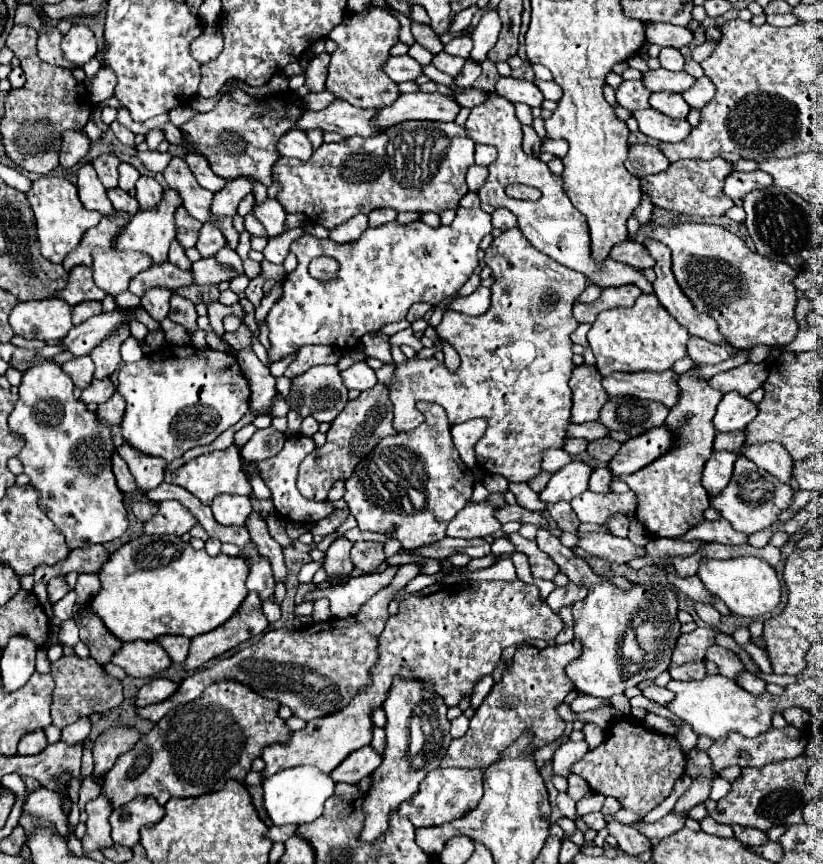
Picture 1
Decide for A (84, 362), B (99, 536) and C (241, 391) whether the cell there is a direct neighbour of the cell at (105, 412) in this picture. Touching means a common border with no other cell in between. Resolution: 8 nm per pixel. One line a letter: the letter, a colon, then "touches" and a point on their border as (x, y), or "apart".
A: apart
B: touches (99, 420)
C: touches (124, 407)

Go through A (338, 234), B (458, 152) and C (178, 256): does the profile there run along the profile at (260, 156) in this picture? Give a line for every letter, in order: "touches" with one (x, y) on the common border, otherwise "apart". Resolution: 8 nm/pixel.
A: apart
B: touches (272, 168)
C: apart

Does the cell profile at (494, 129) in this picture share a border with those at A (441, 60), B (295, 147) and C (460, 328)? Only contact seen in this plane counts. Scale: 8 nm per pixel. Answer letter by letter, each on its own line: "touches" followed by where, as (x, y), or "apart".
A: apart
B: apart
C: touches (551, 257)

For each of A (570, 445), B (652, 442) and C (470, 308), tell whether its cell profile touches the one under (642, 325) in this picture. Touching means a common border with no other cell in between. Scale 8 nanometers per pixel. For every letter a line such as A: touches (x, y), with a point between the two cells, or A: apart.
A: apart
B: apart
C: apart

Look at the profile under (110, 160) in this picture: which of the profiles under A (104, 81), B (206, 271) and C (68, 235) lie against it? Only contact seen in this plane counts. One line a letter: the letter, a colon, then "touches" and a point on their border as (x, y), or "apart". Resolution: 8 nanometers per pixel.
A: apart
B: apart
C: apart

